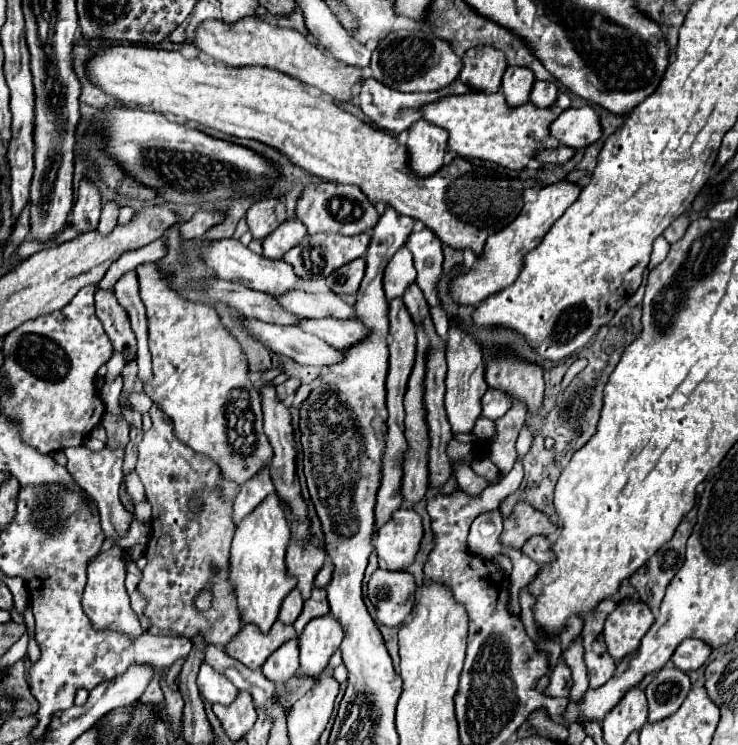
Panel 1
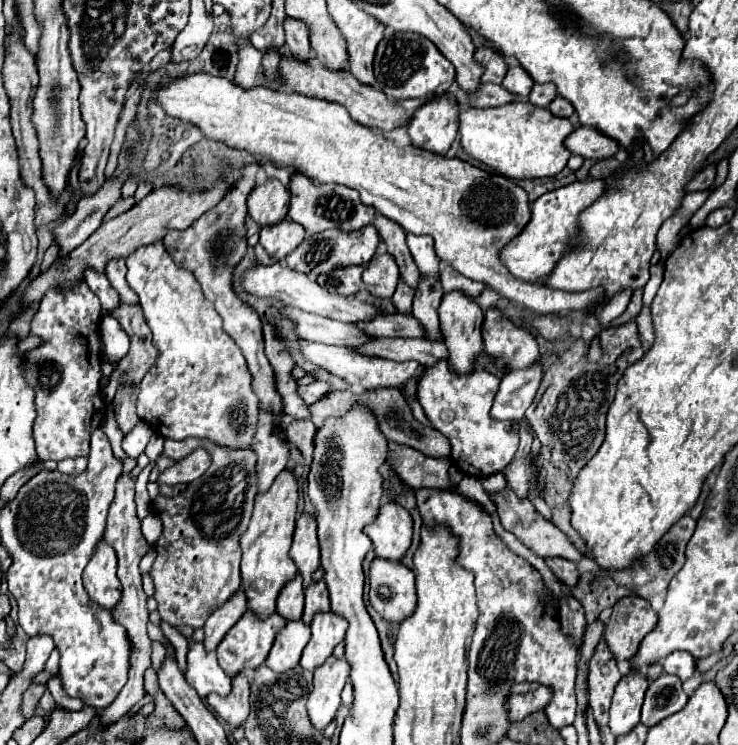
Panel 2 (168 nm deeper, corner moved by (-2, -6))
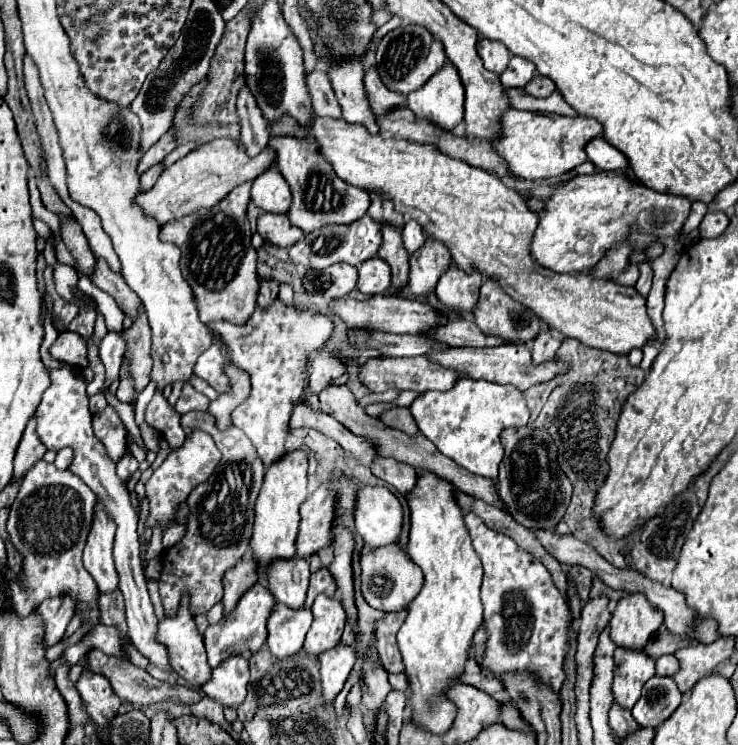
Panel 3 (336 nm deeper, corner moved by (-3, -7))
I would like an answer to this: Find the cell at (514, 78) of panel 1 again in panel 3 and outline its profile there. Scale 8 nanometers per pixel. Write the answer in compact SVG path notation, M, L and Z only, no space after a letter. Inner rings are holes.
M513 56L507 70L501 74L501 84L507 88L523 88L533 80L533 76L535 76L535 64L519 56Z

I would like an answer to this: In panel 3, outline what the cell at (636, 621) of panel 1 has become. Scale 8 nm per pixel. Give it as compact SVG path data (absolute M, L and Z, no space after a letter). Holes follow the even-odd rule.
M625 594L609 622L611 640L619 648L643 650L649 638L657 632L663 618L661 612L641 594Z

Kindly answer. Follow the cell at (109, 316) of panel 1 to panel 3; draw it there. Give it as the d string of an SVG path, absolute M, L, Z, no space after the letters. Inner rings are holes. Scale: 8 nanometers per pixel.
M59 216L59 222L61 222L61 238L65 242L65 246L69 248L75 264L77 264L77 270L81 270L81 274L85 274L87 278L91 278L91 274L95 272L95 256L87 244L87 238L81 230L81 226L77 224L75 218L71 216Z

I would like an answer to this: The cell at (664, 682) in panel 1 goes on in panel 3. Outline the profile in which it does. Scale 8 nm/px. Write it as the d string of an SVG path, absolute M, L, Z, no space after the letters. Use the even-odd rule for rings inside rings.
M653 676L645 682L643 694L633 706L633 718L641 726L657 728L675 712L675 708L681 704L681 698L683 694L679 692L673 678Z

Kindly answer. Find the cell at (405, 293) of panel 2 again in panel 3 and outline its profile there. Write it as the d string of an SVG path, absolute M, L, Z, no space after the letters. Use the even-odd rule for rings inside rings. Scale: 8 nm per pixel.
M383 226L383 244L381 244L377 256L387 260L387 264L391 266L393 288L397 288L397 290L405 288L407 280L409 280L409 254L403 248L401 234L389 226Z

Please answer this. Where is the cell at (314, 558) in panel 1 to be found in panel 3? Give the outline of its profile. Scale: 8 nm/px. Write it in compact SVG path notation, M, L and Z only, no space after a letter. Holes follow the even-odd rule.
M329 486L317 488L301 506L301 528L297 534L297 556L309 560L321 548L331 544L331 522L335 492Z

